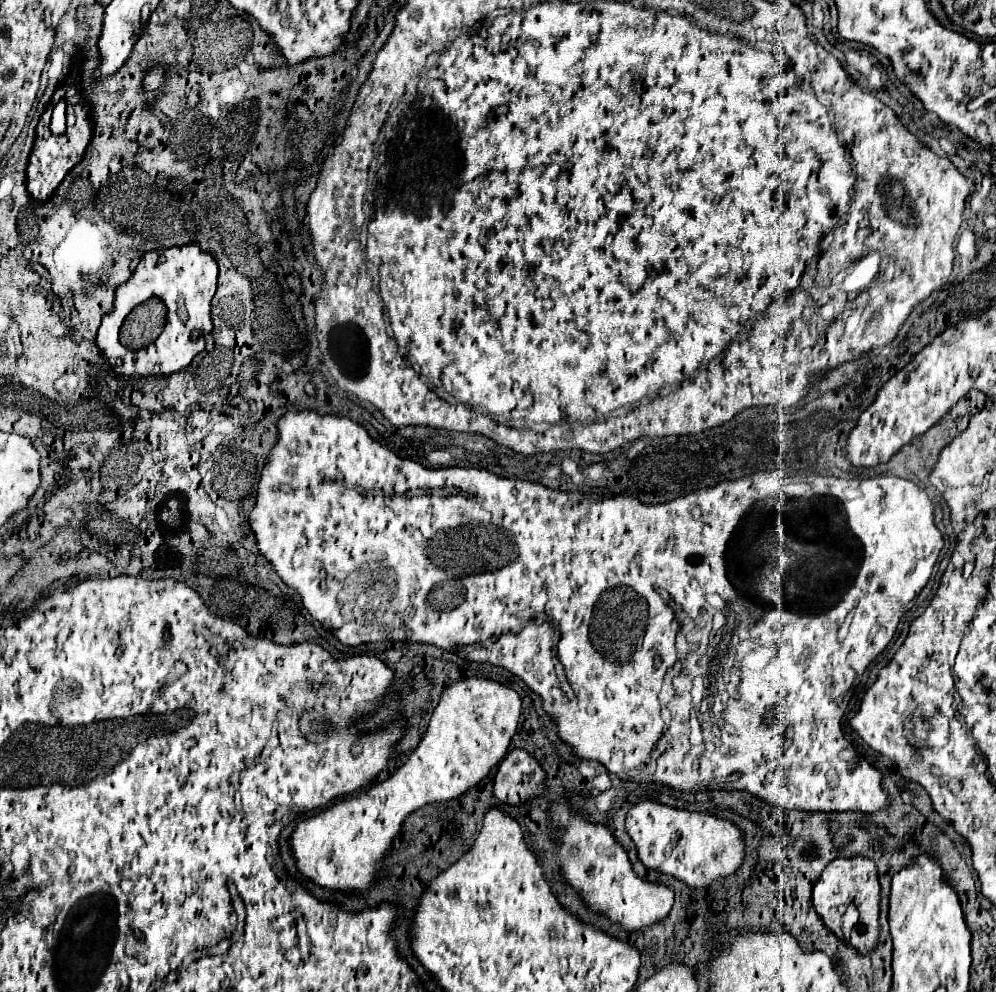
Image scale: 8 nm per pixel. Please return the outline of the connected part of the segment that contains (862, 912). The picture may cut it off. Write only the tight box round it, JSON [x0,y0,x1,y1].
[813,856,879,952]

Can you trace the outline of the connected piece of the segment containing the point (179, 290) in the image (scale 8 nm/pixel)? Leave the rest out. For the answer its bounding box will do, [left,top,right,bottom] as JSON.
[97,244,217,378]

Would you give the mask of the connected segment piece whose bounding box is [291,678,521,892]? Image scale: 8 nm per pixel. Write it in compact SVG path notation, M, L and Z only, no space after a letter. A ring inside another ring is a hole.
M467 678L447 686L431 716L423 740L399 770L395 770L385 782L369 788L367 792L337 802L333 808L297 824L295 832L291 834L291 848L293 848L293 856L297 858L299 872L303 872L307 878L331 890L343 890L343 892L365 890L369 882L375 880L375 872L381 868L379 862L389 852L391 842L401 828L401 822L413 810L429 802L441 802L441 800L451 800L451 796L461 796L467 788L481 782L489 774L489 770L497 766L507 754L509 742L517 730L519 716L521 716L519 694L499 682L487 678Z

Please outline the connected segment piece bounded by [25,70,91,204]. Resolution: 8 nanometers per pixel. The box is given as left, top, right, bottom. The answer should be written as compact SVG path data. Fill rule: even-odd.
M73 70L71 76L67 78L65 86L57 88L51 104L47 106L47 110L43 112L43 116L39 118L39 124L37 124L37 138L35 138L31 156L29 156L29 166L25 170L25 174L27 174L27 192L31 196L31 200L35 200L39 204L45 204L53 196L53 192L63 182L67 172L71 168L75 168L83 160L83 154L85 154L85 148L87 148L89 140L91 140L91 128L89 128L89 120L87 120L87 110L85 110L85 104L81 100L81 94L79 94L77 70ZM59 102L67 104L67 110L65 110L65 114L67 114L67 130L65 130L63 136L53 136L49 132L51 110Z

